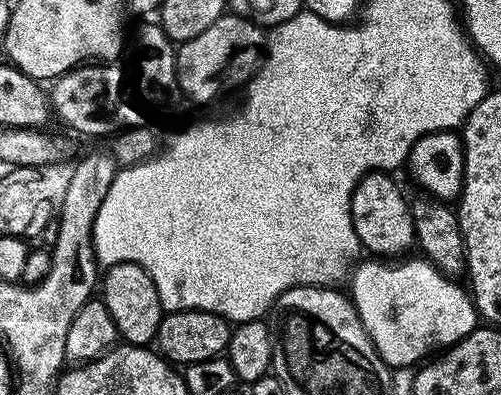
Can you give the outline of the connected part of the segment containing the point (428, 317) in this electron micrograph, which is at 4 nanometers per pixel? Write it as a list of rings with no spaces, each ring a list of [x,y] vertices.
[[[425,257],[418,258],[406,263],[358,262],[351,275],[353,305],[379,357],[390,369],[412,368],[430,353],[448,349],[460,339],[466,339],[479,326],[479,312],[470,292],[466,288],[464,291],[459,282],[434,267]]]

